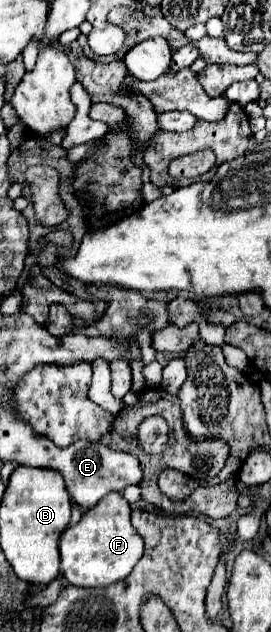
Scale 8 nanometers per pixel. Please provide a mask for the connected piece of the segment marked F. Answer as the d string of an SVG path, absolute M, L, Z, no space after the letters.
M107 494L97 506L87 510L79 524L69 526L59 542L61 570L69 584L95 588L125 580L143 554L143 538L131 524L131 508L123 494Z

